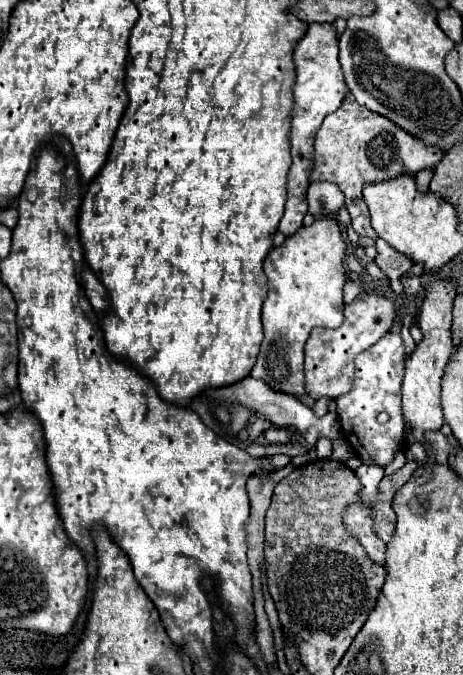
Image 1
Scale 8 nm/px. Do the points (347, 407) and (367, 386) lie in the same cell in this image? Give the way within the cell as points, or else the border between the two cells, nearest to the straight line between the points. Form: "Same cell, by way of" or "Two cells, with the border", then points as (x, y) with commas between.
Same cell, by way of (370, 391)

